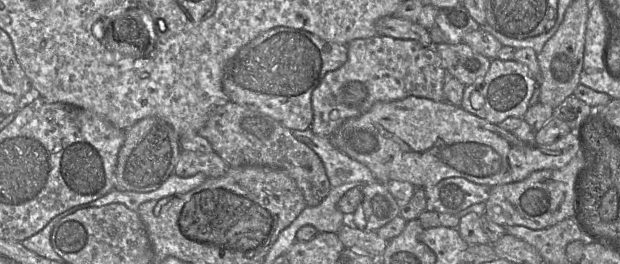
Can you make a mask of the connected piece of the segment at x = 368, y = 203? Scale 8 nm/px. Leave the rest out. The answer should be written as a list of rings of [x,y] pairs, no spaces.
[[[379,181],[362,185],[363,201],[353,215],[344,214],[344,224],[377,231],[399,215],[400,207],[387,185]]]

